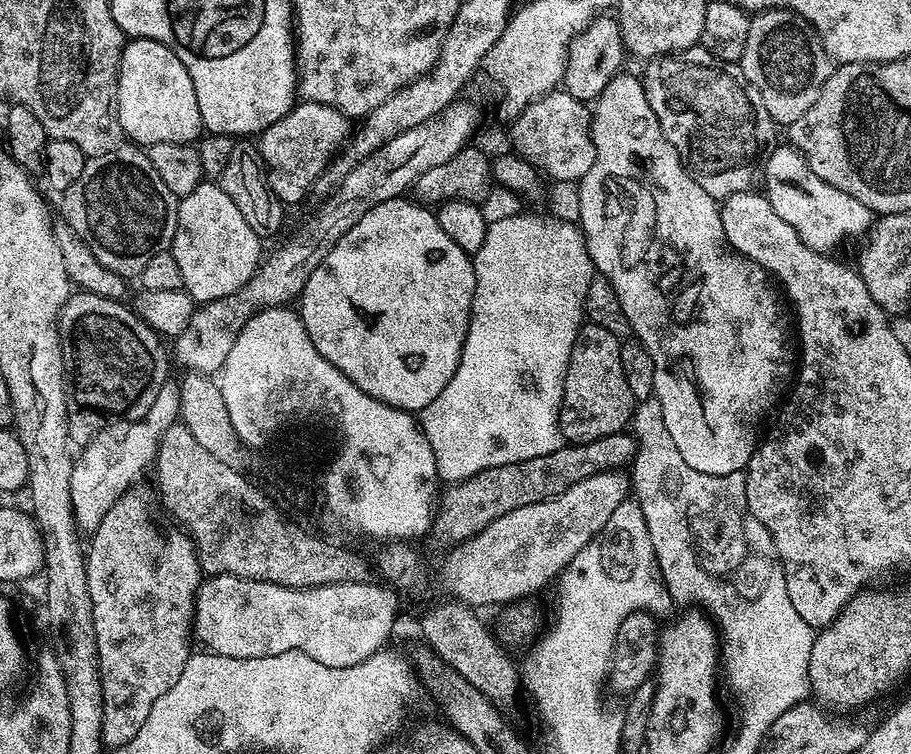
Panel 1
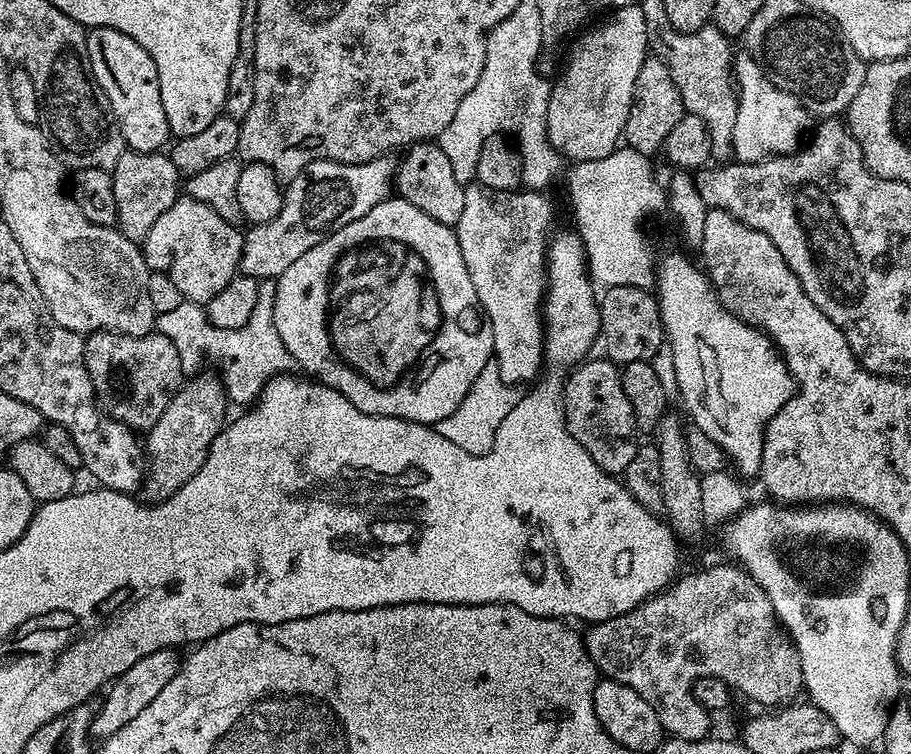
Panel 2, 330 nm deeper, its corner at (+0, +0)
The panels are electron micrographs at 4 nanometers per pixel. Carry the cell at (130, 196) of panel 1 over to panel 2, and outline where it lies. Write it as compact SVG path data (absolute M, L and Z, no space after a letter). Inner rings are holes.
M125 150L111 170L113 200L116 203L118 231L126 239L142 242L150 234L150 226L174 206L182 192L182 177L171 155L159 152Z

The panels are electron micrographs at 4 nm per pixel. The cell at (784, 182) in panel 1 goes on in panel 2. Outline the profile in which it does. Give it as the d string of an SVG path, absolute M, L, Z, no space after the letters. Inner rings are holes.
M741 54L735 57L734 87L737 94L732 147L739 163L767 162L771 156L783 156L801 147L809 131L810 113L804 109L798 97L774 86L774 82L753 56Z

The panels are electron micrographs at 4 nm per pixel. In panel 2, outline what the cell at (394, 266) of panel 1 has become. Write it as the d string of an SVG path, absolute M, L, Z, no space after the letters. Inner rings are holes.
M389 198L374 206L370 214L362 214L362 218L350 222L350 226L342 226L342 230L330 234L325 240L318 242L318 246L306 250L306 254L302 254L298 262L292 263L276 280L273 322L295 363L300 368L304 367L309 377L315 378L328 388L338 390L367 416L393 416L415 424L434 426L442 418L450 418L450 414L458 410L458 402L466 398L470 386L474 386L474 378L478 378L478 374L482 374L482 370L489 367L493 359L492 332L488 329L488 322L476 303L474 282L470 282L466 262L462 262L462 250L458 246L455 231L442 222L434 222L430 214L422 214L418 206L410 206L410 202L399 198ZM320 296L324 298L324 302L296 302L296 300L320 300Z

